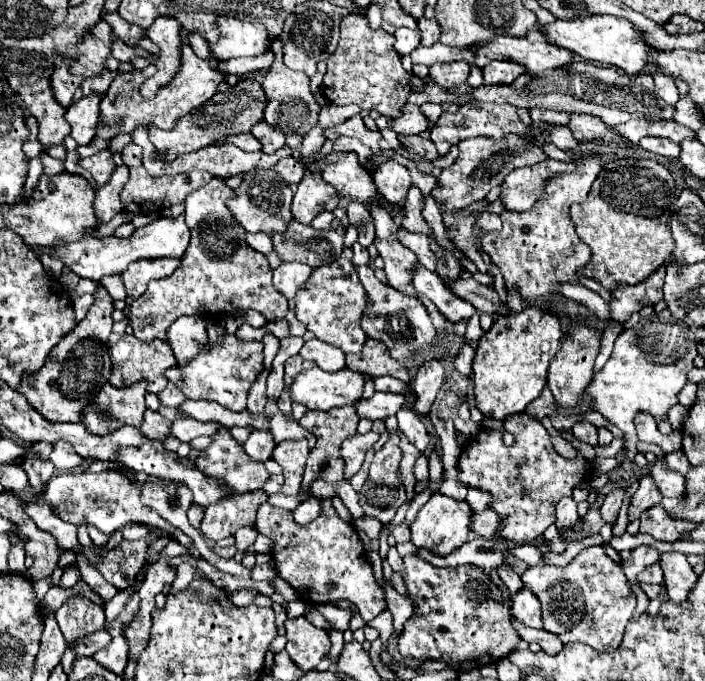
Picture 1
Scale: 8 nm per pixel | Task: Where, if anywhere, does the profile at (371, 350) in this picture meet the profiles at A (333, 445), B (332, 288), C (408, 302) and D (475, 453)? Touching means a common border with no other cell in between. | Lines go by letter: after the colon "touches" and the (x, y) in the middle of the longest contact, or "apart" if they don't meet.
A: apart
B: touches (358, 351)
C: touches (385, 347)
D: apart

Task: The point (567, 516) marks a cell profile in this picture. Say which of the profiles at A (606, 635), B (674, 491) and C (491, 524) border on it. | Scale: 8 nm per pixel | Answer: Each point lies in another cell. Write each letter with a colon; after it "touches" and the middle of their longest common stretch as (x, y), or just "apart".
A: apart
B: apart
C: apart

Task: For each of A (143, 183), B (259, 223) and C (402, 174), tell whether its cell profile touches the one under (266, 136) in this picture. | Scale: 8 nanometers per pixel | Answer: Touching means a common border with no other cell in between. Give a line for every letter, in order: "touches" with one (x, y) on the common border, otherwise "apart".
A: apart
B: apart
C: apart

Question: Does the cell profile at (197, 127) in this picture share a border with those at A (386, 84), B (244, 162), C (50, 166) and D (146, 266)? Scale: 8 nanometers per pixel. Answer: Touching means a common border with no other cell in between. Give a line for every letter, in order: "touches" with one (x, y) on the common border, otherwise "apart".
A: apart
B: touches (197, 149)
C: apart
D: apart

